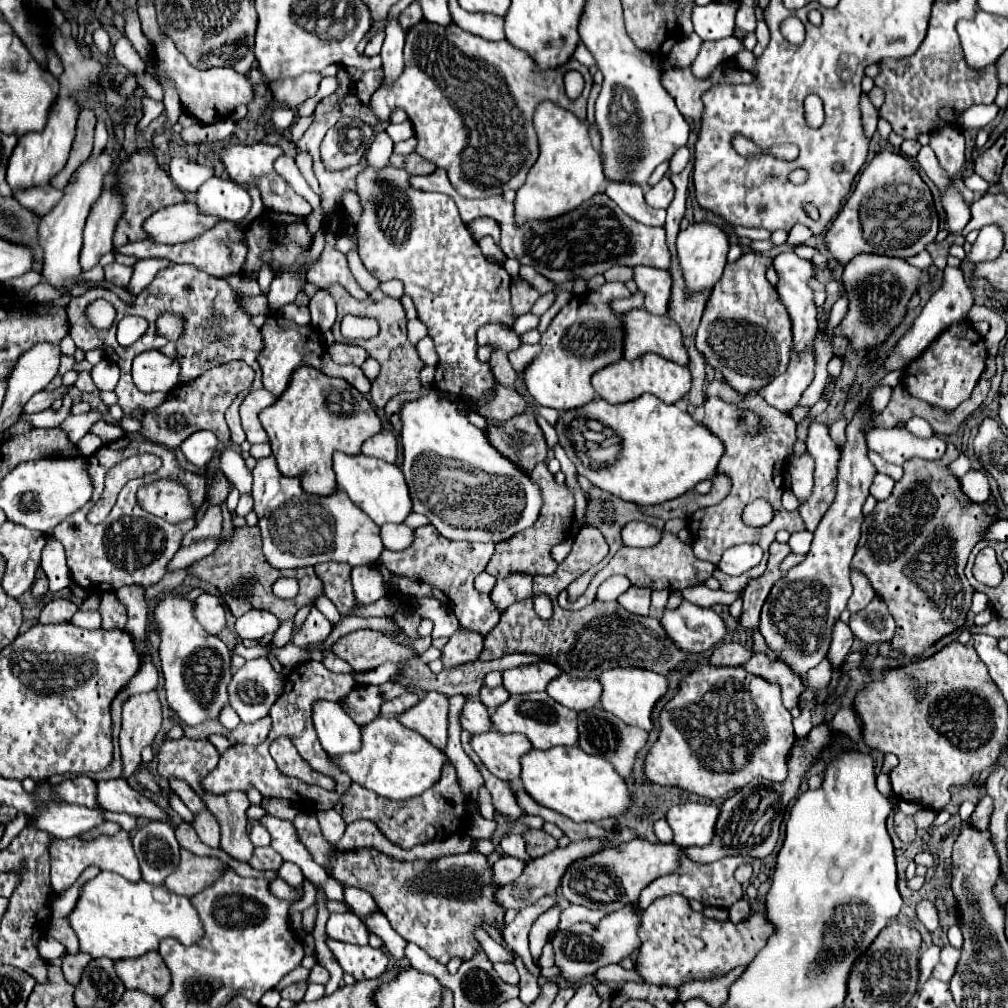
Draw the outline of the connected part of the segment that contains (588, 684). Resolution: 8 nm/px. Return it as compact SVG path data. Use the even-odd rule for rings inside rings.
M561 674L553 682L549 682L547 694L563 706L583 712L583 710L589 710L599 704L601 682L591 680L591 678L581 680L581 678L573 678L569 674Z

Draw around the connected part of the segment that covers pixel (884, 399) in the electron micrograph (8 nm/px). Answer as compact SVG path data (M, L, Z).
M883 384L883 386L879 386L879 388L875 388L875 390L873 390L871 400L873 400L873 408L877 410L877 414L887 406L889 398L891 398L891 386Z

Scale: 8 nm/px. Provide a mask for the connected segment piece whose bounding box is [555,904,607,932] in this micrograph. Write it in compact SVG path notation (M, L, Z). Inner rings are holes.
M571 904L569 908L561 910L561 922L557 926L555 932L561 932L561 930L567 930L569 926L577 924L577 922L589 922L589 924L597 924L607 912L603 910L589 910L585 906L575 906Z

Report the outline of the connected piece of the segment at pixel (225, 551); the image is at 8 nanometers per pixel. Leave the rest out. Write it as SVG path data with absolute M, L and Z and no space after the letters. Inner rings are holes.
M243 526L243 528L235 528L233 530L233 538L227 542L221 542L219 548L195 562L189 568L189 574L199 576L201 580L213 584L215 588L219 588L223 600L227 602L229 610L233 612L233 616L243 616L247 610L267 610L271 614L275 614L281 622L289 620L297 614L299 608L303 606L313 606L315 600L319 596L323 596L323 582L317 578L313 566L305 566L305 568L295 568L295 570L277 570L273 566L269 566L269 562L263 556L261 550L261 534L259 534L259 526ZM279 578L295 578L299 582L299 594L295 598L277 598L273 596L273 584Z

